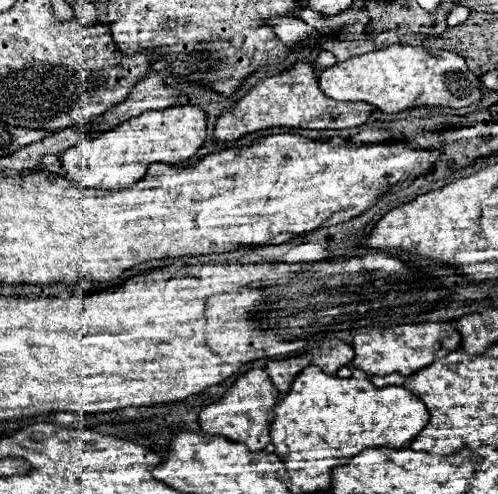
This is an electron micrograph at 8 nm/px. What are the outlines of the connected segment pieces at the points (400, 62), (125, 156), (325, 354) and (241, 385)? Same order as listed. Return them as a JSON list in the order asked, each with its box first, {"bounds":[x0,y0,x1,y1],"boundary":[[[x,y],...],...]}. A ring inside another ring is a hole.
[{"bounds":[319,44,481,114],"boundary":[[[391,44],[387,48],[353,56],[345,62],[319,72],[319,88],[333,100],[363,100],[383,112],[395,114],[413,106],[451,106],[465,108],[481,100],[479,78],[467,68],[465,60],[447,50],[427,50],[423,46]]]},{"bounds":[61,106,207,190],"boundary":[[[171,106],[165,110],[143,112],[109,132],[101,132],[101,136],[93,140],[83,140],[81,144],[61,152],[61,166],[69,180],[101,190],[119,190],[131,188],[139,182],[147,166],[153,162],[169,162],[181,164],[189,156],[197,152],[207,134],[207,116],[201,108],[195,106]]]},{"bounds":[311,340,355,374],"boundary":[[[329,340],[321,352],[311,356],[311,364],[319,366],[327,374],[335,374],[341,366],[347,366],[353,360],[355,352],[343,340]]]},{"bounds":[199,368,279,452],"boundary":[[[251,368],[229,386],[229,390],[221,396],[221,400],[209,406],[203,406],[199,410],[199,426],[205,434],[221,434],[227,440],[243,442],[253,452],[259,452],[271,442],[269,440],[269,416],[271,416],[271,408],[277,402],[277,398],[279,398],[279,390],[273,386],[265,370]]]}]

